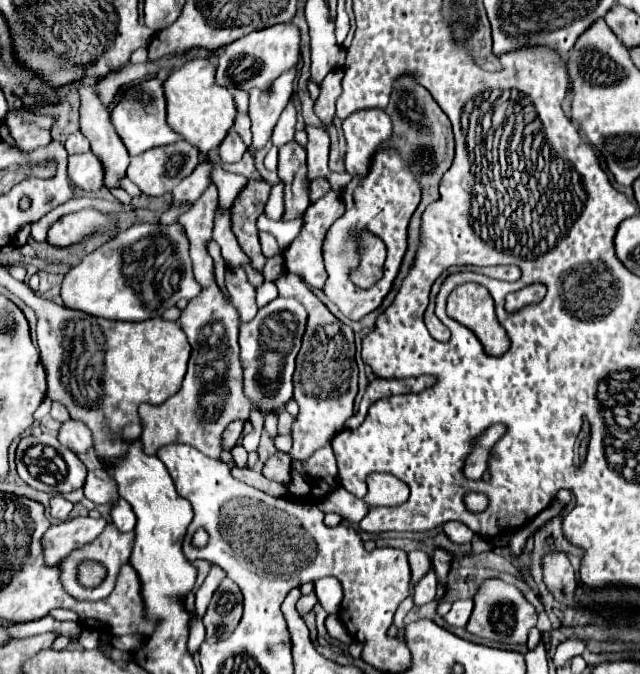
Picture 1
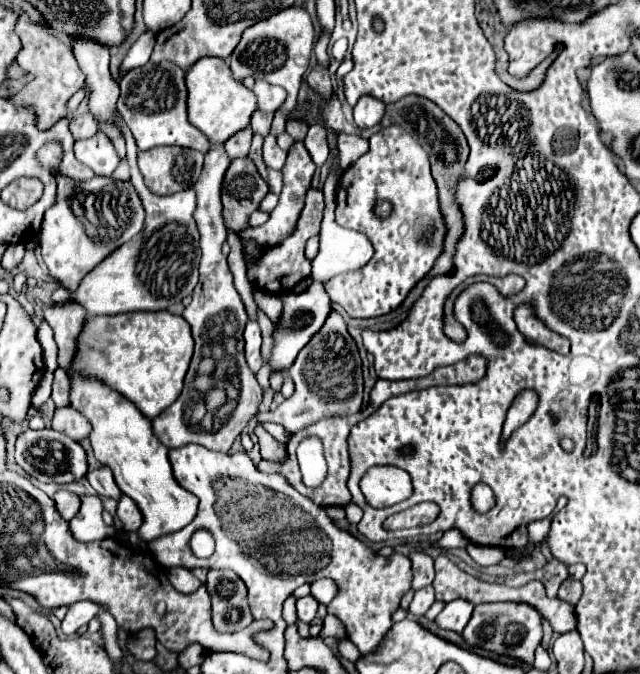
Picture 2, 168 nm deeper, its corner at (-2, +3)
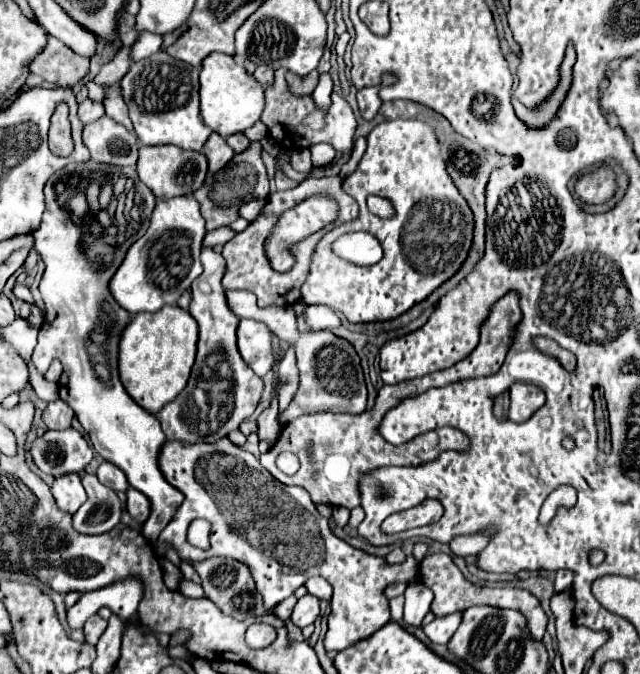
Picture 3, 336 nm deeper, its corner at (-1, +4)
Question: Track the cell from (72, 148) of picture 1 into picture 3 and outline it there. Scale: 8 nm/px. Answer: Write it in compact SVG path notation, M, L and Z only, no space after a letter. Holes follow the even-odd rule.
M85 99L79 105L79 111L77 113L79 113L79 121L83 121L83 125L87 125L91 121L97 121L105 113L105 109L103 109L101 103L93 103L91 99Z

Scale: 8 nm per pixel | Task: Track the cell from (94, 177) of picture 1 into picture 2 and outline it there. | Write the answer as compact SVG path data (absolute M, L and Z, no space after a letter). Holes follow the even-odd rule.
M96 132L90 138L76 140L74 144L76 158L86 162L88 168L94 170L96 176L110 176L120 164L120 156L114 150L114 144L104 132Z

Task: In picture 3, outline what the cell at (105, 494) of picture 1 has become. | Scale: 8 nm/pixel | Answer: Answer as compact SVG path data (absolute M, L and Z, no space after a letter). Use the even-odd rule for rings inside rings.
M101 463L99 469L97 469L97 477L103 485L109 485L109 489L115 489L117 493L119 491L127 491L129 485L127 485L127 479L123 475L123 471L119 467L115 467L113 463Z

